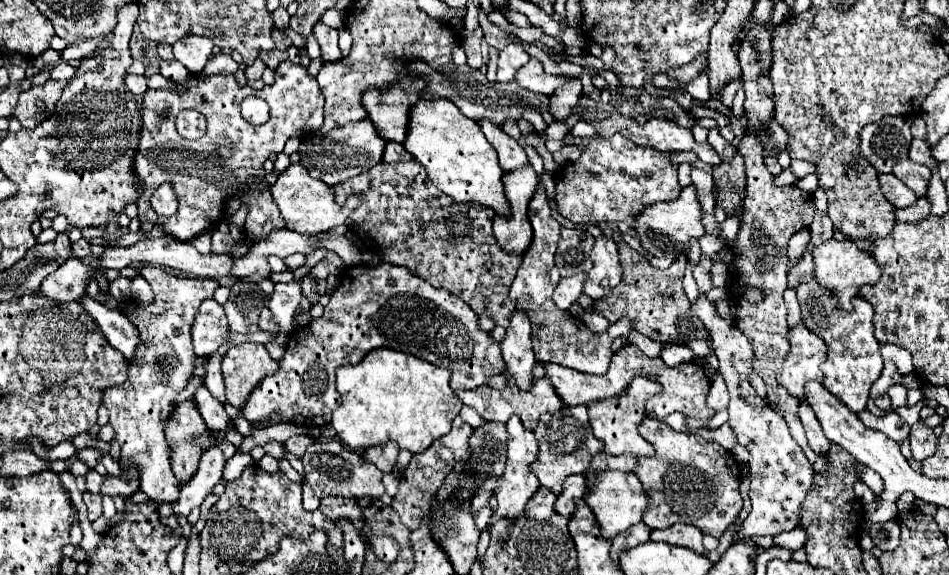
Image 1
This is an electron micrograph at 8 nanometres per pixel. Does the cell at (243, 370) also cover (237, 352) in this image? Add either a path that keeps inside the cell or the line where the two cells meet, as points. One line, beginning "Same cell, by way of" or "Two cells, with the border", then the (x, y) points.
Same cell, by way of (242, 362)

